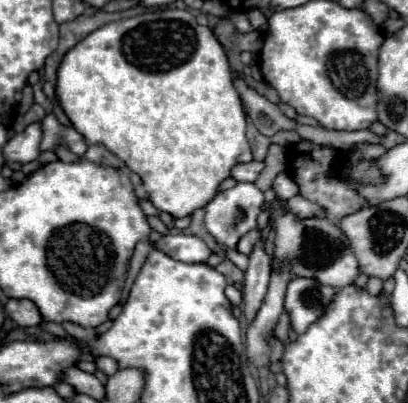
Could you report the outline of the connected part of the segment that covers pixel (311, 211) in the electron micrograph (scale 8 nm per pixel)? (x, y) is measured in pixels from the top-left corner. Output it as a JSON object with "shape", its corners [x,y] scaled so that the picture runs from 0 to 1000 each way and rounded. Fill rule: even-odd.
{"shape":[[[723,486],[718,496],[703,501],[713,526],[748,541],[748,536],[787,536],[787,516],[777,516],[777,506],[767,506],[762,496],[743,491],[743,486]]]}

